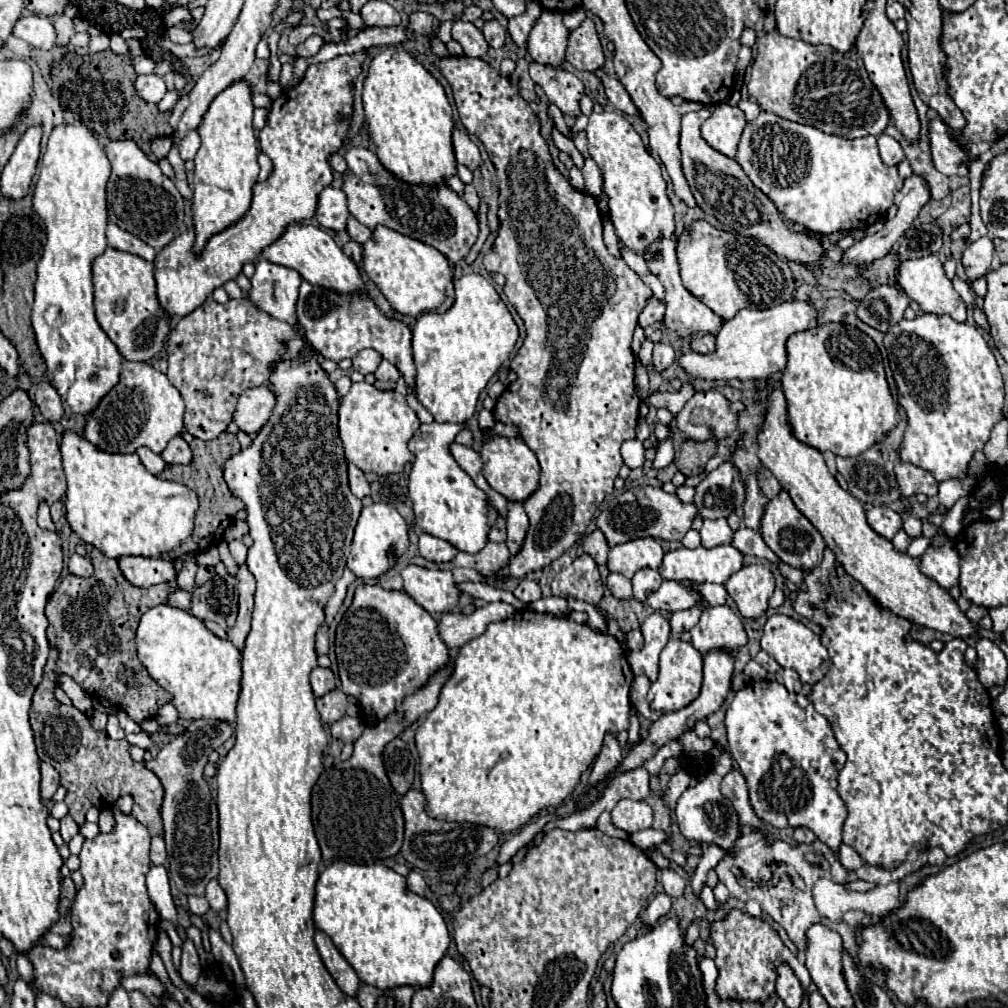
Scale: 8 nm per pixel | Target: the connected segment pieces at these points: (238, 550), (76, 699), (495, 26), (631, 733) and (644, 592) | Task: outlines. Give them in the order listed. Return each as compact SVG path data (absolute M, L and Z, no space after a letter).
M232 540L228 546L230 546L230 554L232 554L232 558L236 560L236 564L242 566L242 564L246 562L246 552L248 552L248 548L246 548L240 540Z
M66 674L58 676L58 686L66 692L66 696L72 700L72 704L74 704L78 710L82 710L84 714L90 714L90 710L92 710L92 700L90 700L90 696L88 696L72 678L68 678Z
M486 20L482 26L482 34L486 38L486 42L492 48L502 48L504 46L504 38L506 38L506 30L498 24L498 20Z
M632 708L630 710L630 728L628 728L628 740L630 744L636 744L640 740L640 722L638 722L638 712Z
M652 568L638 570L632 578L634 598L644 604L644 598L648 598L648 594L652 594L652 590L658 590L660 584L662 584L662 578L660 578L658 570L652 570Z

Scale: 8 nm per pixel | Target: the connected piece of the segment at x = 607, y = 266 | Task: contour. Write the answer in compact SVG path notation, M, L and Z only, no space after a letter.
M446 56L436 58L434 66L452 88L462 126L484 144L496 168L500 186L500 228L498 238L484 256L484 266L488 272L504 274L504 294L526 326L526 340L510 362L518 380L498 396L492 412L498 422L518 428L518 438L528 444L542 468L540 488L524 502L524 510L530 518L524 546L500 572L504 578L522 578L560 558L586 532L598 504L614 490L614 480L622 466L620 446L624 440L636 438L636 424L640 418L630 342L634 326L638 324L638 314L652 290L622 258L608 254L602 240L602 218L596 200L572 188L554 168L548 144L540 136L536 114L520 98L520 92L510 80L480 58Z

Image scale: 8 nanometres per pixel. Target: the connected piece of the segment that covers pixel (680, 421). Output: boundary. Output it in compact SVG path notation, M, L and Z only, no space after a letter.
M718 390L696 392L674 420L682 436L696 442L738 434L738 414L730 410L730 400Z

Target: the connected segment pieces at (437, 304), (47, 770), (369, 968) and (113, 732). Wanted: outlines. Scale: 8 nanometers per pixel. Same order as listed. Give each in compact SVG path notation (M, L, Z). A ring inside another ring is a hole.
M378 226L372 232L372 238L362 248L362 264L366 274L380 288L380 292L396 312L418 318L422 312L434 310L442 314L444 310L448 310L448 306L452 306L454 266L436 248L386 226Z
M44 762L42 764L42 784L40 784L40 796L42 796L44 802L48 802L52 798L52 794L56 792L58 780L60 780L58 778L58 772Z
M336 860L318 876L316 882L316 902L314 902L314 924L318 930L326 932L340 954L350 962L364 984L376 988L396 988L396 986L430 986L434 966L446 954L450 936L444 918L434 908L430 900L410 892L406 878L396 874L392 868L382 863L350 864Z
M110 714L110 716L108 716L106 734L108 734L110 738L114 738L114 740L120 740L120 738L124 738L124 730L120 728L120 724L118 724L118 718L116 718L114 714Z

